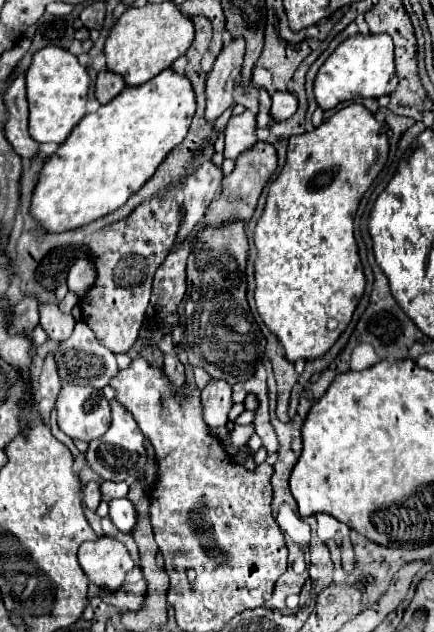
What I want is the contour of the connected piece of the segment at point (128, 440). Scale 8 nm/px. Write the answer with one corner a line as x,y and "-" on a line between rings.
111,401
111,411
113,411
113,421
109,431
101,437
89,443
87,449
87,463
91,465
91,469
105,481
131,481
133,475
145,467
143,465
143,457
145,457
145,437
139,431
131,411
127,407
123,407
117,401

